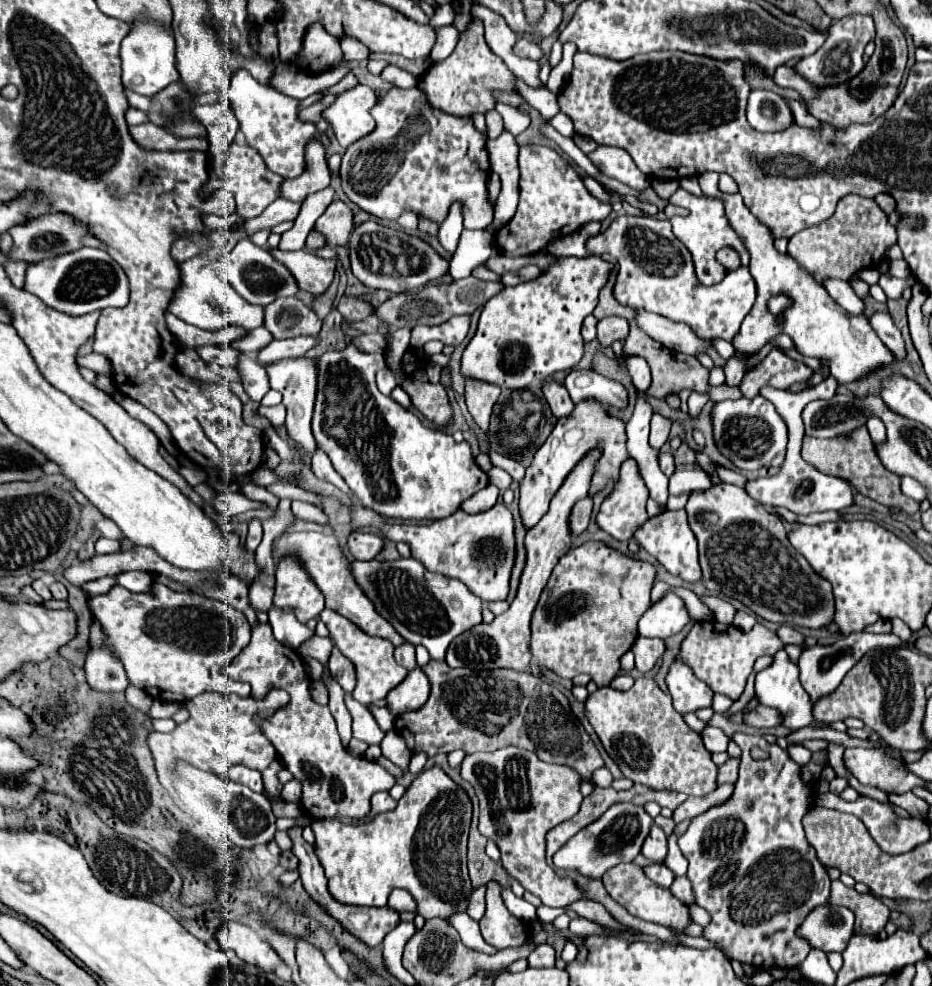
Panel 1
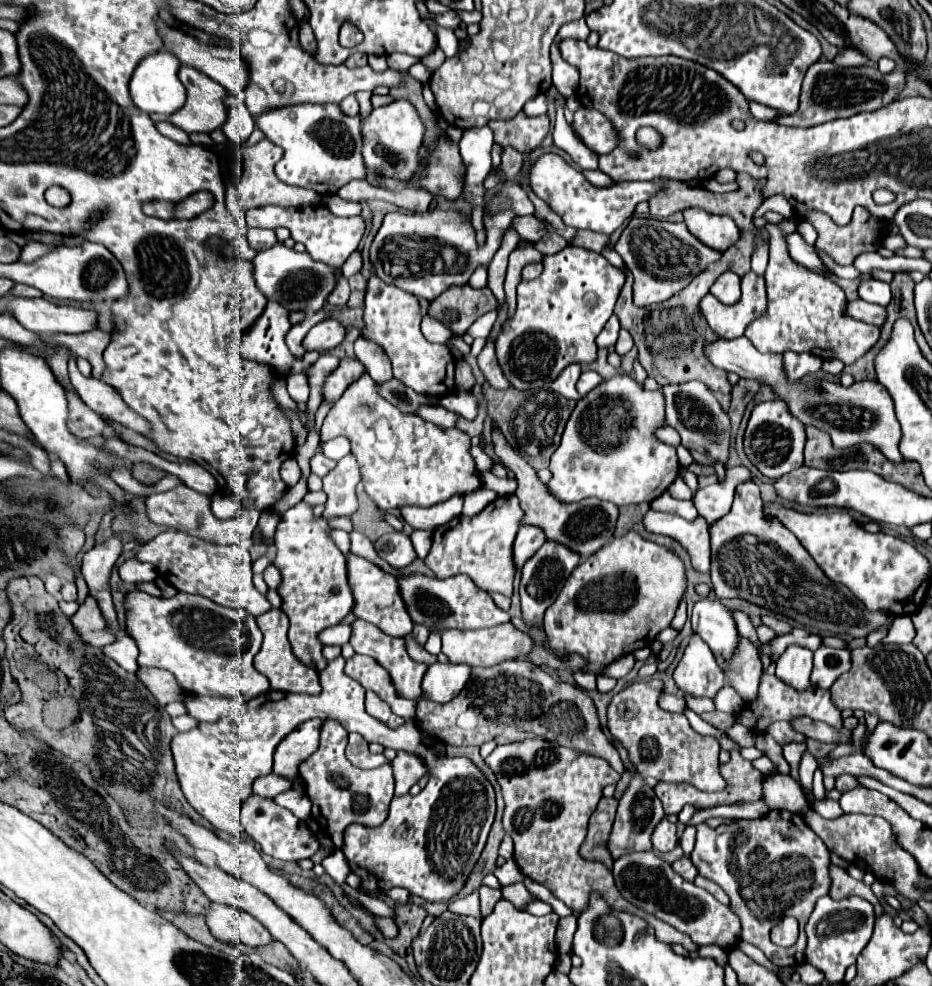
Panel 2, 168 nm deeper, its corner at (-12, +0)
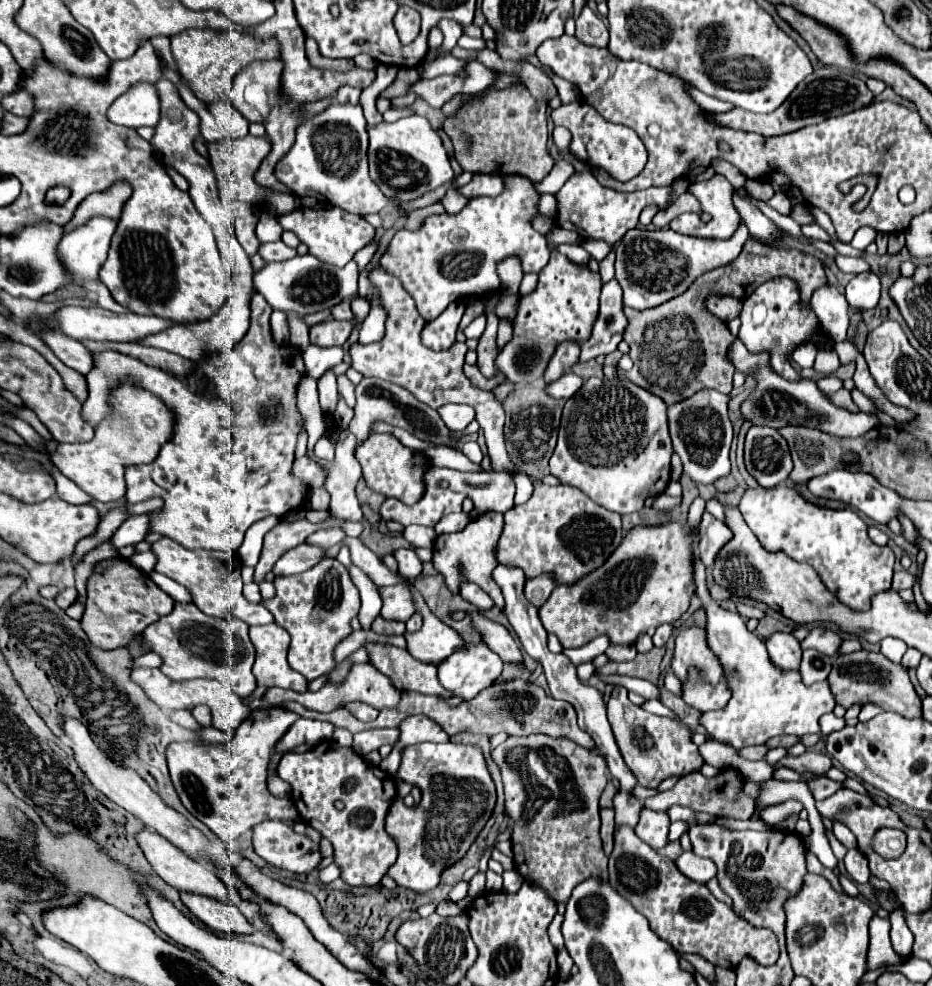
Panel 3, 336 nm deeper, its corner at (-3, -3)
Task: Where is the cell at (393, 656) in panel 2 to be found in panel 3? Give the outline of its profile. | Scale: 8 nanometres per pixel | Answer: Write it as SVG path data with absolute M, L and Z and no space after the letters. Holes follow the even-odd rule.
M364 643L370 663L382 671L400 691L418 691L422 695L444 695L450 697L446 689L440 687L436 679L436 667L432 663L422 663L406 649L394 647L390 643Z

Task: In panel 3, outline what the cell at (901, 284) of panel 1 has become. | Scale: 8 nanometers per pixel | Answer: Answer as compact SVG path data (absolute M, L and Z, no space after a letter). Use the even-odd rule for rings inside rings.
M838 255L836 257L836 265L838 265L838 269L842 273L854 273L856 275L856 273L870 271L870 265L860 257L842 257L842 255Z

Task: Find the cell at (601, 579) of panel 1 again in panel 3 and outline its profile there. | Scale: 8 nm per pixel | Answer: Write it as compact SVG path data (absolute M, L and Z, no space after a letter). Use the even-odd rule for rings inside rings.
M662 525L662 527L634 527L630 529L622 545L614 549L614 553L602 563L602 567L594 569L594 573L588 573L580 581L574 581L574 585L558 585L550 599L540 607L540 619L548 633L556 635L562 643L562 647L582 647L594 637L606 635L610 639L610 645L634 645L638 641L638 635L646 633L650 627L658 627L662 623L678 621L688 605L690 597L694 595L694 583L692 583L692 543L694 535L684 525Z

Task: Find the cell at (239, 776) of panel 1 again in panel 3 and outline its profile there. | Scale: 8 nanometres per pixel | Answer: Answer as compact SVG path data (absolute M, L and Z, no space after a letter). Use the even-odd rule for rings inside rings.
M270 773L266 785L268 785L268 791L270 791L272 795L276 795L276 797L288 797L288 795L290 795L290 787L286 785L286 781L282 781L282 779L278 777L278 773Z

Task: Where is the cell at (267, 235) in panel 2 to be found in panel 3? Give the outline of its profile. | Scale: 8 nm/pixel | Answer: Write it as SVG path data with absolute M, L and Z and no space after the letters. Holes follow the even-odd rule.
M276 241L271 243L262 243L260 249L258 249L258 255L264 259L264 261L284 261L284 259L290 259L294 257L294 251L282 241Z

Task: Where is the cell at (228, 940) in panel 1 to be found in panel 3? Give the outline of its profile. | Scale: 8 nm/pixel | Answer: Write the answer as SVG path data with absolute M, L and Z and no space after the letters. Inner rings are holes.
M180 893L182 903L212 931L228 931L234 935L252 935L254 927L248 919L232 905L224 901L216 901L202 895Z

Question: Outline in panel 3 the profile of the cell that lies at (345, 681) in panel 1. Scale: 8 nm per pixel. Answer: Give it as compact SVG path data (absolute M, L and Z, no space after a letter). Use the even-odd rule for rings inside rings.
M364 663L364 665L354 665L342 683L326 683L318 691L298 693L296 703L302 703L306 709L314 709L314 711L320 711L320 713L330 713L336 707L342 707L350 701L366 701L376 709L394 709L394 705L398 705L400 697L402 697L402 693L392 685L392 681L386 675L382 675L370 663Z

